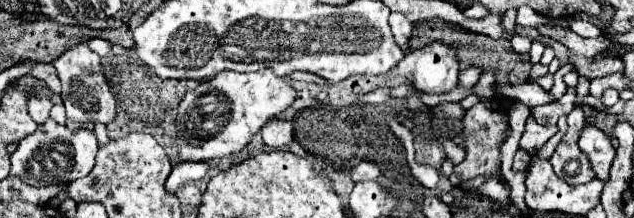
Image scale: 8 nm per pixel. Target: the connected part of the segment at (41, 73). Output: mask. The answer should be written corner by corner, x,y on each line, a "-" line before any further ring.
38,63
36,67
32,67
30,71
28,71
28,75
32,75
32,77
36,77
36,79
42,79
42,81
46,81
48,85
60,85
60,79
56,77
56,71
54,71
54,65
52,63

